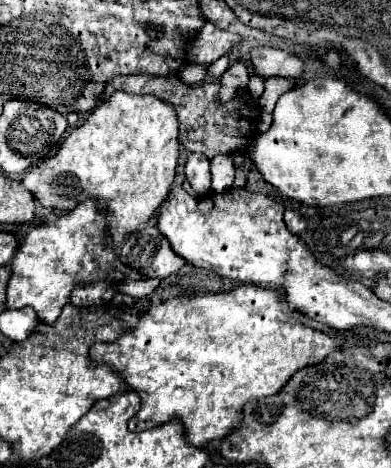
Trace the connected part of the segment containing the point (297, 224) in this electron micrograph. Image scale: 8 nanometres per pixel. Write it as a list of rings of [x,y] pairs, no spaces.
[[[285,210],[285,226],[293,232],[293,234],[299,234],[301,230],[305,230],[305,220],[299,212],[295,210]]]

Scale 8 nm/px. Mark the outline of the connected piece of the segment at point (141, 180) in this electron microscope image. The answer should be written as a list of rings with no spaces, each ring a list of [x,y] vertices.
[[[115,92],[107,100],[103,100],[95,110],[91,110],[89,118],[81,128],[75,128],[63,142],[61,150],[45,160],[41,166],[33,166],[21,184],[47,208],[59,208],[59,210],[73,210],[83,200],[95,198],[99,206],[109,204],[109,228],[113,234],[113,240],[119,242],[127,232],[133,232],[139,224],[147,222],[157,208],[167,198],[171,184],[175,180],[175,168],[179,160],[179,122],[175,108],[155,98],[153,94],[127,94],[127,92]]]

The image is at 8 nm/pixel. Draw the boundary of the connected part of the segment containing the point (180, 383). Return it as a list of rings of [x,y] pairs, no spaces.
[[[239,286],[231,292],[197,298],[179,296],[151,306],[137,326],[125,332],[115,344],[95,344],[91,348],[91,358],[117,370],[125,378],[129,390],[141,396],[141,410],[131,418],[129,430],[147,430],[171,418],[179,418],[185,424],[187,440],[195,446],[225,438],[241,426],[243,406],[247,402],[277,394],[291,380],[291,374],[323,362],[331,352],[341,350],[341,340],[337,336],[287,320],[283,302],[285,298],[279,290],[261,286]]]

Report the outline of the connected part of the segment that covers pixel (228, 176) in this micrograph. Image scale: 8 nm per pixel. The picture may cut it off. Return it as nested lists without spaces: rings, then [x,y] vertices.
[[[217,154],[217,158],[211,160],[211,190],[213,192],[223,192],[233,186],[235,180],[235,168],[233,168],[233,158],[229,154]]]

